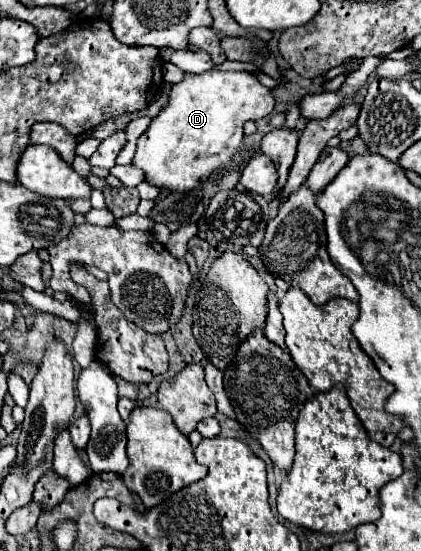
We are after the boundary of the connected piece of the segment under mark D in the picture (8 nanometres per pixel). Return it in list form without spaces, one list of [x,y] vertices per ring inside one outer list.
[[[208,70],[202,74],[186,74],[182,82],[174,84],[170,92],[168,106],[152,120],[150,128],[138,138],[138,148],[132,160],[134,168],[140,168],[146,176],[146,182],[174,192],[198,190],[208,182],[216,182],[224,170],[234,166],[234,158],[244,150],[244,122],[258,122],[266,118],[274,108],[272,90],[262,86],[248,72],[222,72]]]

